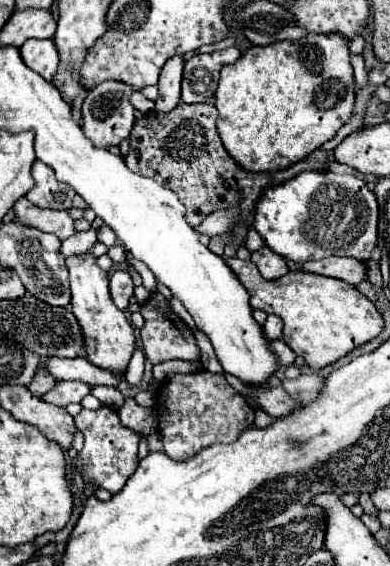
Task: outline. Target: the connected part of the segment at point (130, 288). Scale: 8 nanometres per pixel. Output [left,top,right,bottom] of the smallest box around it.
[110,270,134,310]

